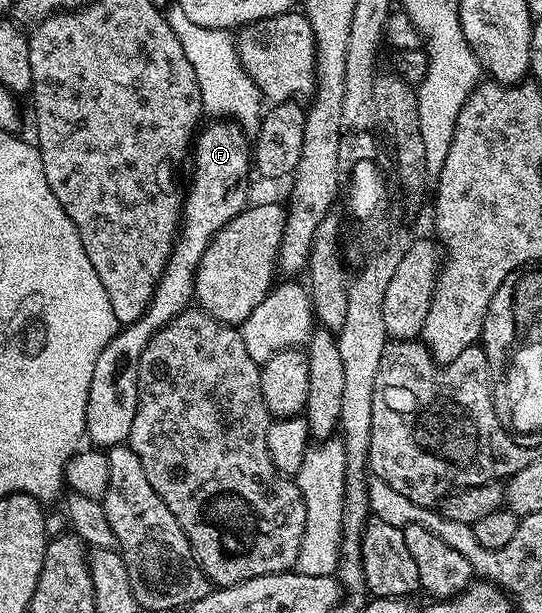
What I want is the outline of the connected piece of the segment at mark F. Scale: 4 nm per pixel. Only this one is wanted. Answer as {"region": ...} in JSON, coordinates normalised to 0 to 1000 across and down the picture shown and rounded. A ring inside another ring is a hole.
{"region":[[[432,196],[386,199],[365,214],[356,233],[360,272],[352,277],[352,303],[349,297],[338,325],[330,380],[297,457],[282,476],[282,489],[253,524],[232,527],[208,555],[186,568],[186,581],[179,581],[179,594],[172,594],[172,620],[164,626],[164,653],[157,666],[157,698],[159,713],[170,715],[177,729],[223,728],[240,716],[245,679],[253,679],[260,574],[268,574],[275,555],[304,527],[354,498],[363,431],[371,431],[378,405],[386,405],[399,378],[415,372],[430,352],[459,334],[456,295],[467,285],[467,264],[459,256],[458,220]]]}

